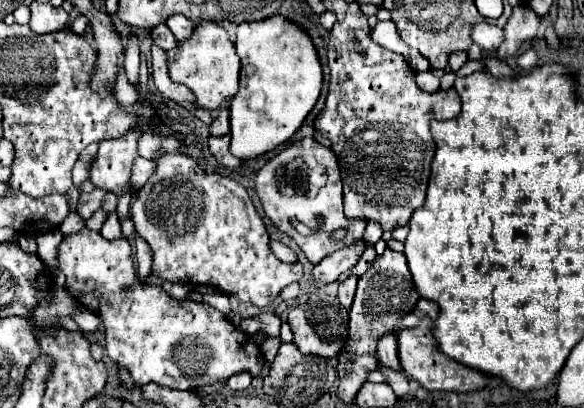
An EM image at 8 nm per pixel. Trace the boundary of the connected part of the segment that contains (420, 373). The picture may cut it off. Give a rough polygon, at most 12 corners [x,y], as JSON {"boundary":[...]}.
{"boundary":[[428,318],[398,332],[404,372],[426,390],[474,392],[486,374],[448,358]]}

